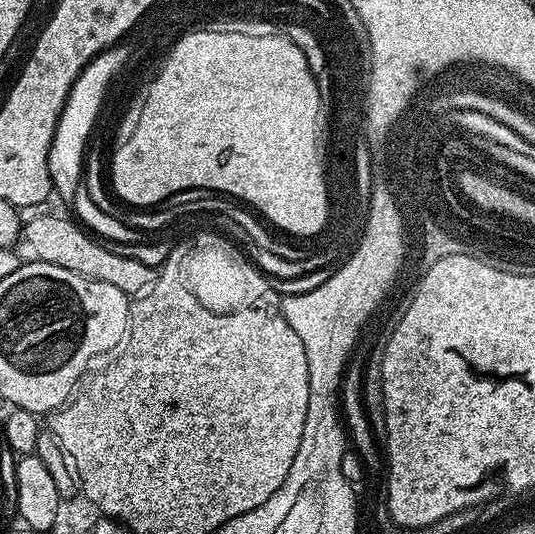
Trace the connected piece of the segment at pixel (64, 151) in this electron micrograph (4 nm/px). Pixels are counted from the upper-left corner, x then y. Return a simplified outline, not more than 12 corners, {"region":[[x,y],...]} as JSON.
{"region":[[118,44],[97,53],[69,88],[48,149],[54,194],[83,183],[88,141]]}

